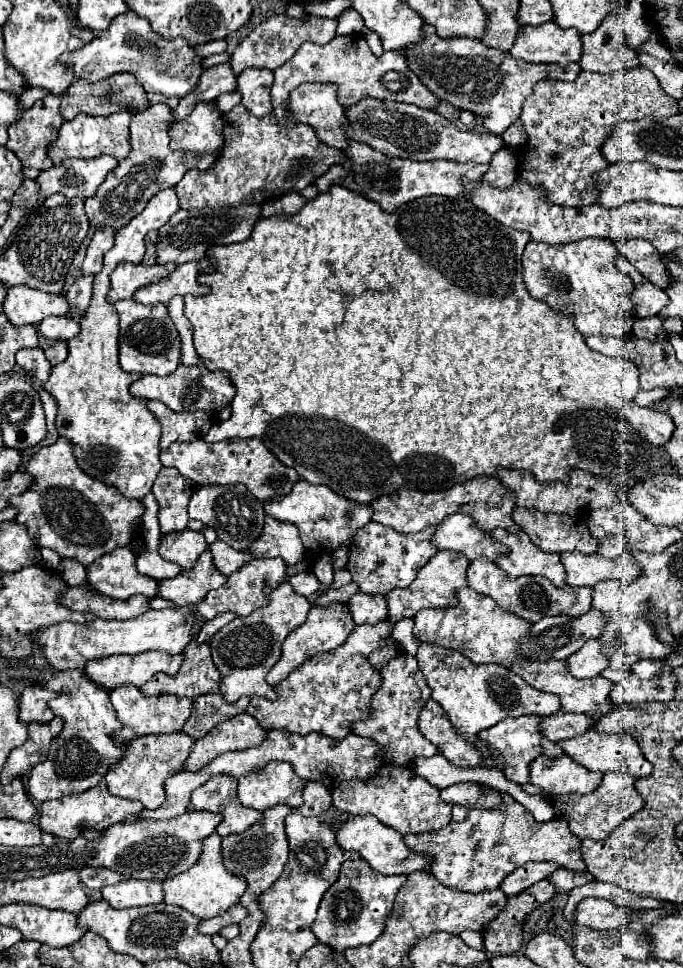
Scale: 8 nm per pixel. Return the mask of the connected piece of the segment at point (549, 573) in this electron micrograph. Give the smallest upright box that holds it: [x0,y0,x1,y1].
[491,532,565,588]

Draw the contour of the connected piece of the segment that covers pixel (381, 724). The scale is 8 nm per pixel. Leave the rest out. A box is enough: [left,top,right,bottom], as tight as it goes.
[351,654,439,766]

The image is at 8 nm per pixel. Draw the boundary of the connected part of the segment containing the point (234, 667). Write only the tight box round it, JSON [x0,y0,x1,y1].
[209,582,311,702]

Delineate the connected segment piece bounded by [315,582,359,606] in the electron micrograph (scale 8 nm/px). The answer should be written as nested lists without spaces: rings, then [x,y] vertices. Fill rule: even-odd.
[[[351,582],[351,584],[347,584],[347,586],[333,588],[333,590],[325,592],[325,594],[321,594],[321,596],[315,600],[315,604],[317,604],[317,606],[325,606],[325,604],[331,604],[331,602],[341,602],[341,604],[345,604],[355,592],[359,592],[359,586],[357,586],[355,582]]]

